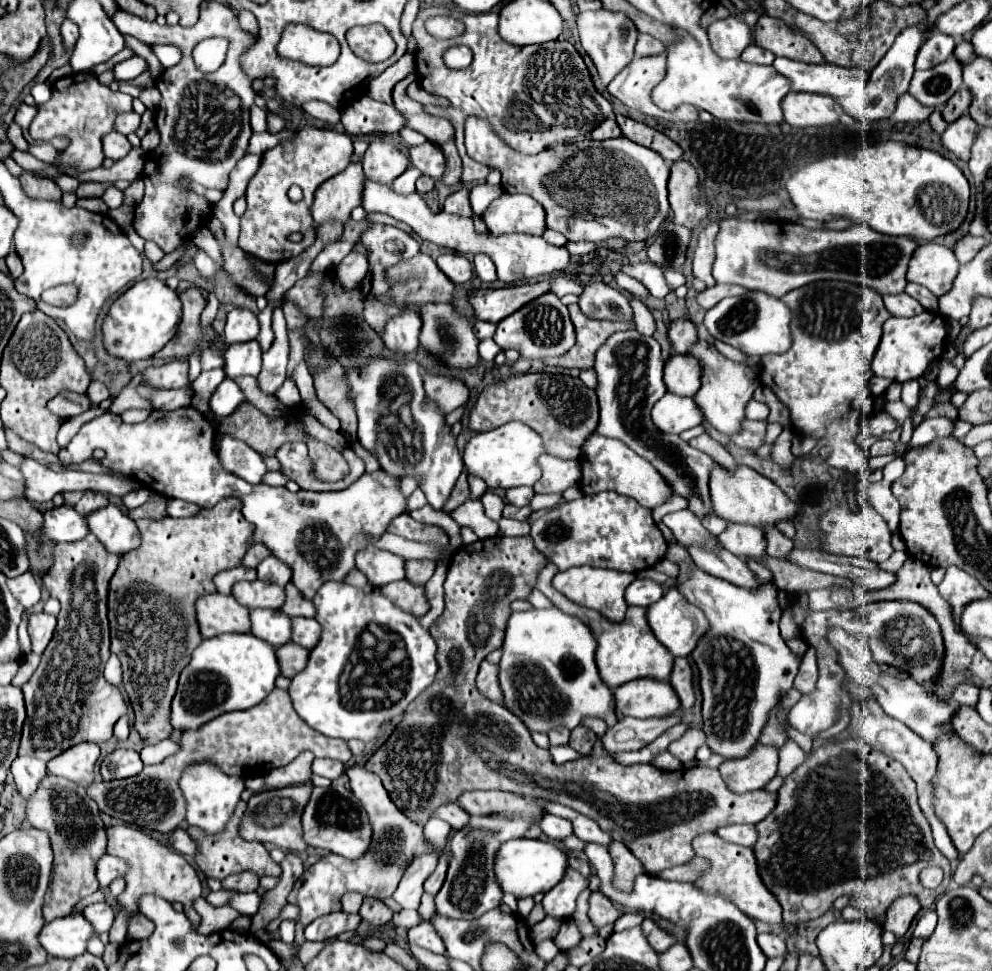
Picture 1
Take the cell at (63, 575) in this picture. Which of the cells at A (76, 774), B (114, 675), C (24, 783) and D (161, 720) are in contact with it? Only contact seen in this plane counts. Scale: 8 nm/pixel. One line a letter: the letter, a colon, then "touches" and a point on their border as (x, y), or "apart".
A: touches (71, 747)
B: touches (104, 674)
C: touches (33, 756)
D: touches (107, 604)

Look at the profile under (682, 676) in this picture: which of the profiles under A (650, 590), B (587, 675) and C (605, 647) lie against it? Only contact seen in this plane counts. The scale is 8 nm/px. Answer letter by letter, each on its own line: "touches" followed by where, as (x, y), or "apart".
A: apart
B: apart
C: touches (672, 668)

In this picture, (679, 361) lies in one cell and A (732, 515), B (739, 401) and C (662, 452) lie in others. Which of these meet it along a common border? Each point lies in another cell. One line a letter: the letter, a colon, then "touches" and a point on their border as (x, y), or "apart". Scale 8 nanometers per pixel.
A: apart
B: touches (700, 371)
C: touches (663, 379)

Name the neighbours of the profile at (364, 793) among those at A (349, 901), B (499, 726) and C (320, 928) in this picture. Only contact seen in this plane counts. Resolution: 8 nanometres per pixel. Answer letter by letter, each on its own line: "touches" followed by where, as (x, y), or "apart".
A: touches (349, 891)
B: touches (390, 796)
C: touches (323, 915)

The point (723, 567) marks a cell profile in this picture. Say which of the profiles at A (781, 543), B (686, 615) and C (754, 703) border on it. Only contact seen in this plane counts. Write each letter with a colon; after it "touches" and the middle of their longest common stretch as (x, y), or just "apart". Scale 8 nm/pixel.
A: apart
B: apart
C: touches (722, 578)

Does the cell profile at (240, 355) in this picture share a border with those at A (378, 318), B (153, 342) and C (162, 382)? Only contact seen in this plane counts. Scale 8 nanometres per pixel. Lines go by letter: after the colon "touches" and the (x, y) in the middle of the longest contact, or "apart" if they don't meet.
A: apart
B: apart
C: apart

